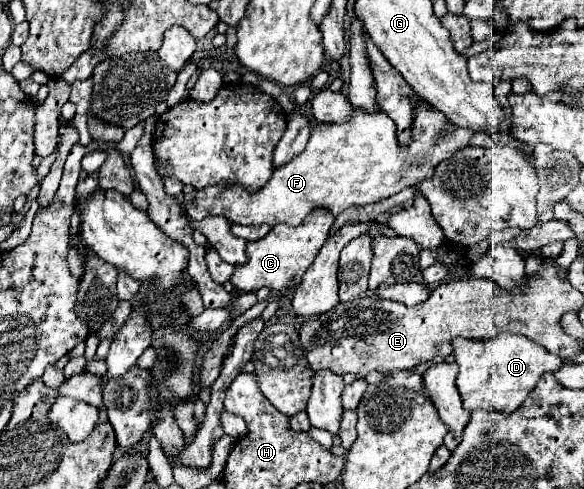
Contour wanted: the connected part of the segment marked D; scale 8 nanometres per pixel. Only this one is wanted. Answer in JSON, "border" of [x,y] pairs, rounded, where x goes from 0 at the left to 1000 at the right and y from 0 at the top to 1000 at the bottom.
{"border":[[[854,681],[837,697],[810,693],[776,693],[776,726],[786,746],[783,796],[800,840],[830,836],[854,845],[878,845],[920,787],[923,771],[937,759],[954,759],[964,746],[964,734],[940,722],[933,710],[906,697],[902,689],[878,681]]]}

